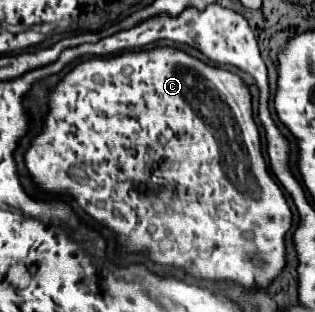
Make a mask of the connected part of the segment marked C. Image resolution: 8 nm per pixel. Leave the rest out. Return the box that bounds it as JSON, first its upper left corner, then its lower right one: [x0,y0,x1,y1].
[24,45,292,293]

